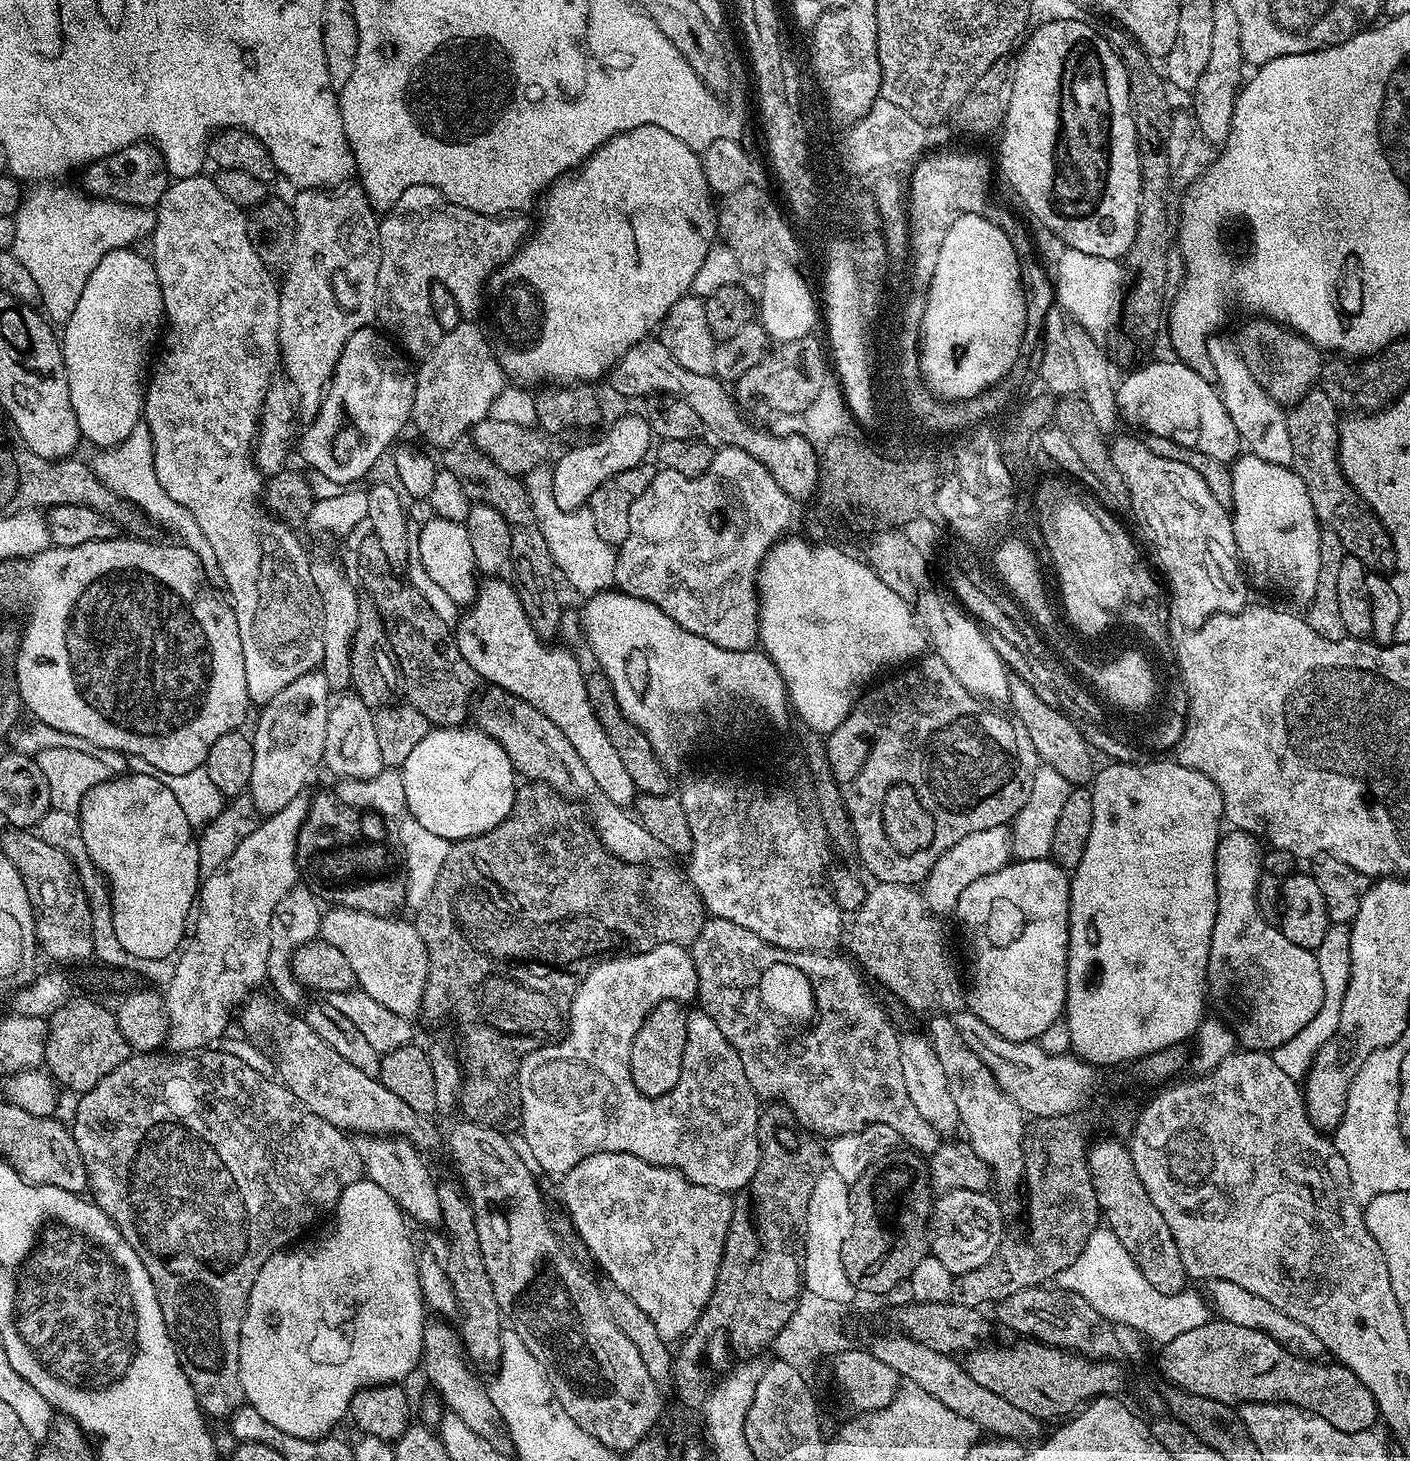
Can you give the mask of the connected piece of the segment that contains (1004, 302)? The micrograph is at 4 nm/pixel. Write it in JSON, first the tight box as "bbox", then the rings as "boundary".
{"bbox":[920,214,1026,401],"boundary":[[[966,214],[946,230],[942,250],[938,250],[938,266],[934,266],[929,278],[922,313],[920,372],[933,397],[953,401],[974,398],[999,384],[1011,370],[1026,330],[1026,298],[1020,281],[1020,259],[1014,246],[1010,246],[1010,238],[994,222],[978,214]]]}

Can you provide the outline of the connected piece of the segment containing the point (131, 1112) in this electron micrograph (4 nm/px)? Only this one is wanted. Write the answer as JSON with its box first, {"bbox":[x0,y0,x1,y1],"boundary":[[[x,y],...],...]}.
{"bbox":[70,1050,364,1418],"boundary":[[[197,1050],[191,1054],[163,1054],[164,1056],[150,1052],[129,1055],[128,1060],[122,1062],[122,1066],[114,1066],[114,1070],[110,1070],[110,1074],[106,1074],[106,1078],[98,1082],[98,1086],[77,1099],[80,1101],[76,1104],[76,1117],[70,1120],[70,1127],[74,1142],[82,1154],[82,1162],[88,1171],[91,1199],[114,1222],[114,1226],[122,1234],[122,1238],[126,1238],[134,1254],[142,1258],[146,1274],[150,1274],[150,1282],[154,1282],[154,1290],[162,1306],[162,1318],[176,1344],[180,1365],[184,1367],[184,1373],[192,1383],[196,1401],[209,1417],[228,1418],[233,1412],[237,1412],[246,1400],[238,1374],[238,1350],[242,1322],[254,1278],[258,1278],[258,1270],[262,1270],[266,1258],[299,1241],[307,1233],[304,1231],[319,1216],[327,1217],[335,1209],[342,1190],[361,1179],[364,1162],[360,1159],[355,1143],[341,1129],[318,1118],[318,1114],[311,1112],[298,1098],[294,1098],[294,1094],[285,1084],[280,1083],[279,1079],[271,1075],[263,1076],[258,1069],[251,1068],[242,1057],[235,1056],[232,1052],[208,1051],[212,1050]]]}

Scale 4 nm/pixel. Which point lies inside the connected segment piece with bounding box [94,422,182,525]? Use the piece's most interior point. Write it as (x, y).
(127, 470)

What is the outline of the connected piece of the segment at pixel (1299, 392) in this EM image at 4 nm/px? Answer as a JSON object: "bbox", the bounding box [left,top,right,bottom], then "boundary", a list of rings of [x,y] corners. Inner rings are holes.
{"bbox":[1234,318,1325,406],"boundary":[[[1248,318],[1234,335],[1234,343],[1240,349],[1242,362],[1246,362],[1250,374],[1258,378],[1258,386],[1262,386],[1262,390],[1266,390],[1274,402],[1282,406],[1294,405],[1317,387],[1325,361],[1321,349],[1316,348],[1305,336],[1279,324],[1277,320]]]}

